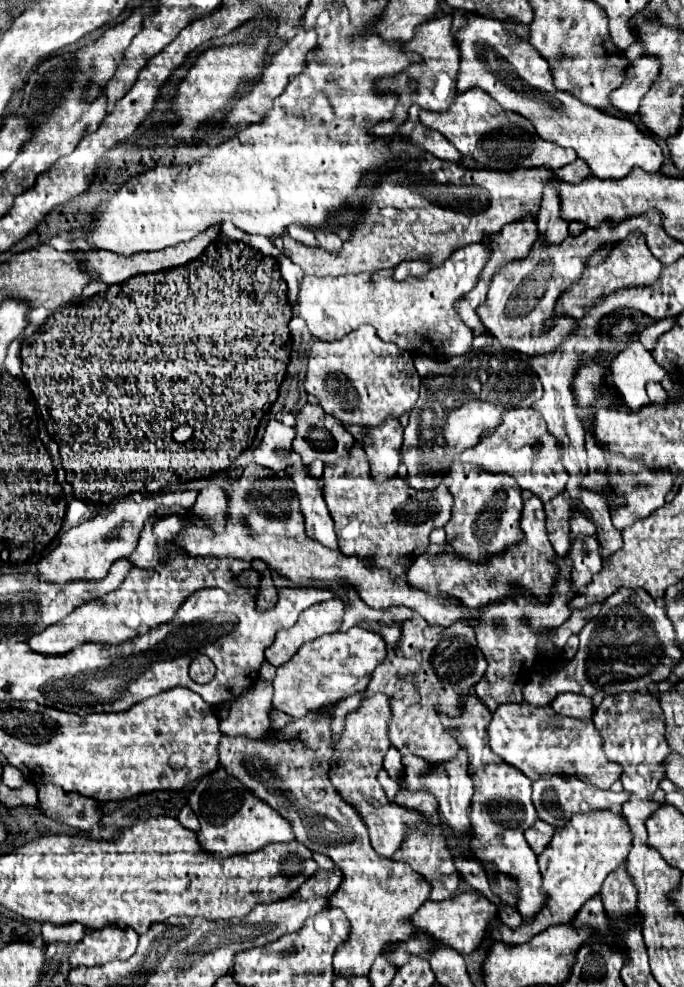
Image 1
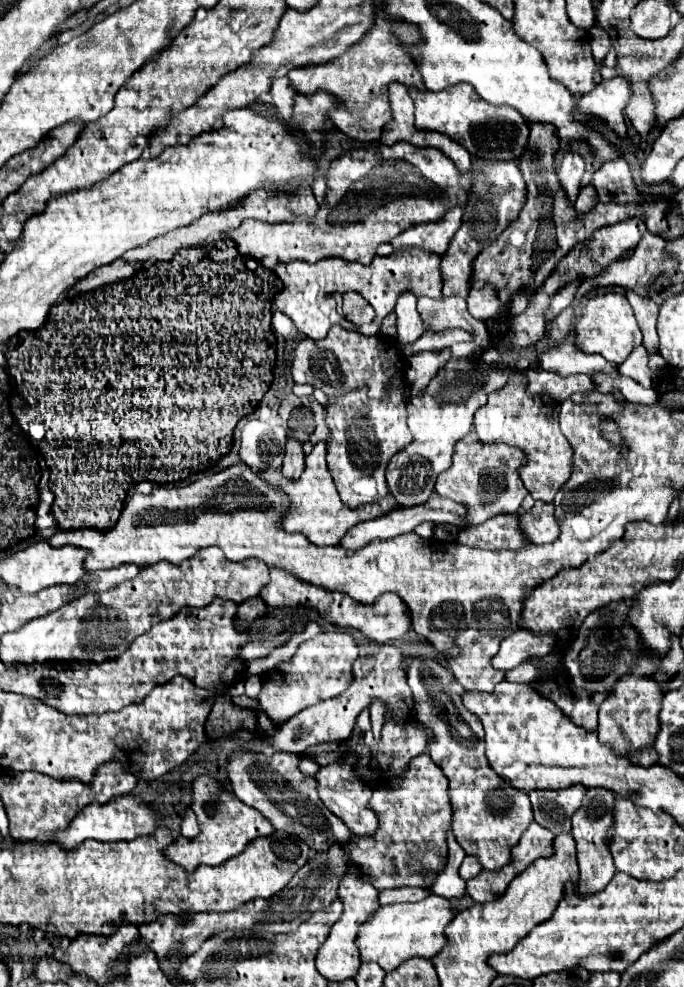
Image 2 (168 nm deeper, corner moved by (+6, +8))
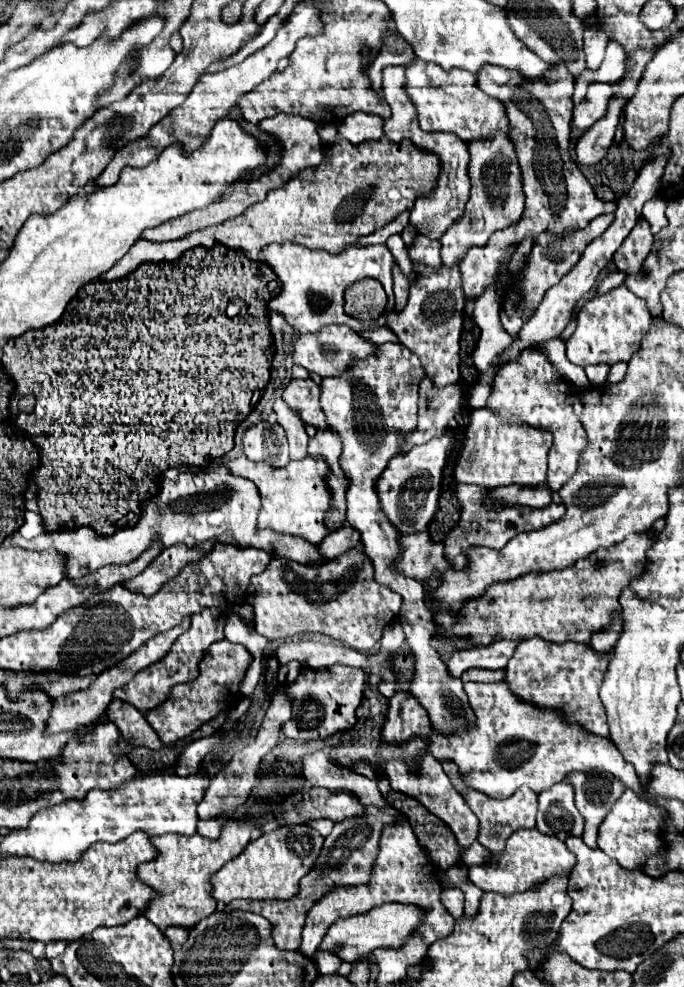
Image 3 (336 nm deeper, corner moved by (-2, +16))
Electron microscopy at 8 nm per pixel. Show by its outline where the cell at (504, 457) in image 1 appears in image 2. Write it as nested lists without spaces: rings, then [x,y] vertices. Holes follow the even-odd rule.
[[[513,370],[507,384],[489,394],[489,402],[475,412],[475,432],[481,442],[503,442],[517,446],[527,454],[527,466],[519,470],[529,494],[541,502],[553,502],[557,490],[569,480],[573,466],[573,448],[557,424],[557,402],[549,396],[529,396],[527,376]]]

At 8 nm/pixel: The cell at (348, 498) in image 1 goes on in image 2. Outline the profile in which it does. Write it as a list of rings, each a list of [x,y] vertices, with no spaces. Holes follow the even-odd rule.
[[[319,442],[313,446],[313,452],[309,456],[305,456],[305,470],[299,478],[291,480],[281,476],[281,472],[261,472],[259,478],[265,480],[267,484],[271,484],[273,488],[279,488],[281,492],[285,492],[287,500],[289,500],[289,508],[281,518],[281,528],[285,532],[299,532],[303,536],[307,536],[307,540],[315,546],[337,546],[339,540],[345,536],[345,532],[363,522],[363,520],[371,520],[371,518],[379,518],[383,514],[387,514],[391,510],[389,502],[385,500],[385,508],[383,504],[377,504],[373,508],[357,508],[351,510],[347,508],[335,488],[335,482],[329,474],[327,462],[325,462],[325,442]]]

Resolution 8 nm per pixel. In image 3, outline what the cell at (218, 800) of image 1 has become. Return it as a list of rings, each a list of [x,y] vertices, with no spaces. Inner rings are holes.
[[[225,818],[221,834],[215,840],[203,838],[199,834],[153,836],[153,846],[159,850],[159,856],[153,862],[141,864],[139,868],[139,878],[153,890],[157,890],[157,896],[149,902],[149,912],[145,916],[159,928],[167,928],[167,924],[193,928],[193,924],[197,924],[205,916],[211,916],[217,910],[217,902],[209,894],[209,876],[217,872],[225,862],[237,858],[245,850],[245,846],[259,834],[261,826],[253,818]]]

